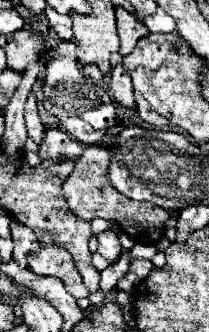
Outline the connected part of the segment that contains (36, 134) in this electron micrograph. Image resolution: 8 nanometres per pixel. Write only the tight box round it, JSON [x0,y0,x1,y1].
[25,92,43,144]

